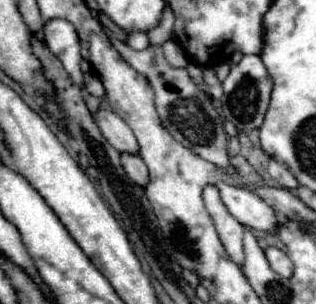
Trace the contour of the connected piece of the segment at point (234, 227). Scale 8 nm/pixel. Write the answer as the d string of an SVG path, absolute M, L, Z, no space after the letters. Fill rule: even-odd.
M209 184L207 188L203 188L203 200L205 200L205 208L211 214L215 228L219 232L219 238L227 250L227 254L231 256L233 262L237 262L239 266L243 264L243 224L239 224L225 208L221 196L219 196L219 188L215 188L213 184Z

